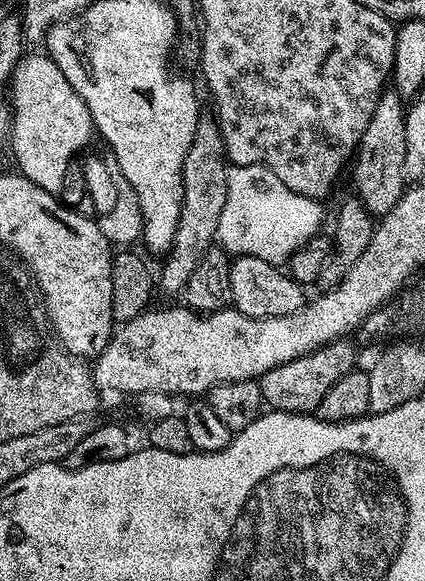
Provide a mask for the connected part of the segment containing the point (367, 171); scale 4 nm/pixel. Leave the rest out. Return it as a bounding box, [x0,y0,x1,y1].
[353,87,405,215]

